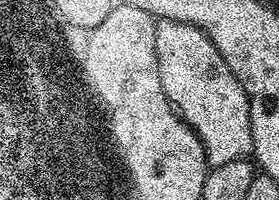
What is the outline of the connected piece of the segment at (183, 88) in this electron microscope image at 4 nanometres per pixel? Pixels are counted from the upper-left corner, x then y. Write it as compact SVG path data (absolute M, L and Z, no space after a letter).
M162 19L156 24L154 53L158 57L158 77L168 102L200 138L209 164L216 167L251 156L248 98L218 49L214 49L210 37L189 23Z

